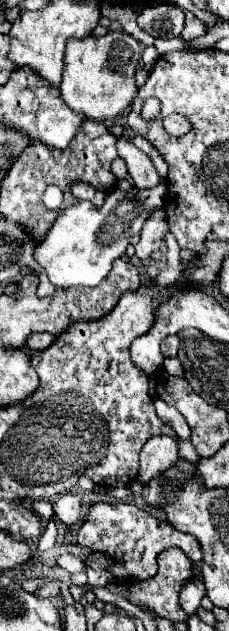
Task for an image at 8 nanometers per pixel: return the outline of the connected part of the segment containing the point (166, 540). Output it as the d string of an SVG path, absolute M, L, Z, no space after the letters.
M114 502L114 504L94 504L88 512L88 516L84 518L80 530L78 530L78 542L92 548L92 550L102 550L102 552L110 552L112 556L118 558L118 564L112 566L112 572L116 574L118 580L122 580L128 574L138 576L140 580L146 580L150 576L156 574L156 556L170 548L176 546L182 552L186 552L186 556L192 562L200 562L202 560L202 550L200 550L200 542L196 542L196 536L192 534L184 534L176 528L172 528L172 524L162 522L158 518L152 518L150 514L146 514L144 510L140 510L134 504L124 504L124 502Z

